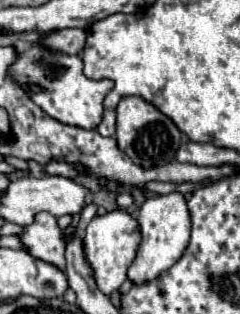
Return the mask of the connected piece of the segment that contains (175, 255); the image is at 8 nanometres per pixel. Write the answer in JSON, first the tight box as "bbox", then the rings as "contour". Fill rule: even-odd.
{"bbox":[127,193,191,285],"contour":[[[169,193],[169,195],[159,195],[159,197],[147,197],[143,207],[139,209],[137,221],[141,225],[143,241],[139,245],[137,259],[133,261],[133,265],[127,271],[127,279],[133,285],[143,285],[143,283],[153,281],[155,277],[159,277],[159,273],[163,273],[175,261],[179,261],[179,257],[183,255],[183,251],[189,245],[191,217],[187,211],[185,197],[181,193]]]}

